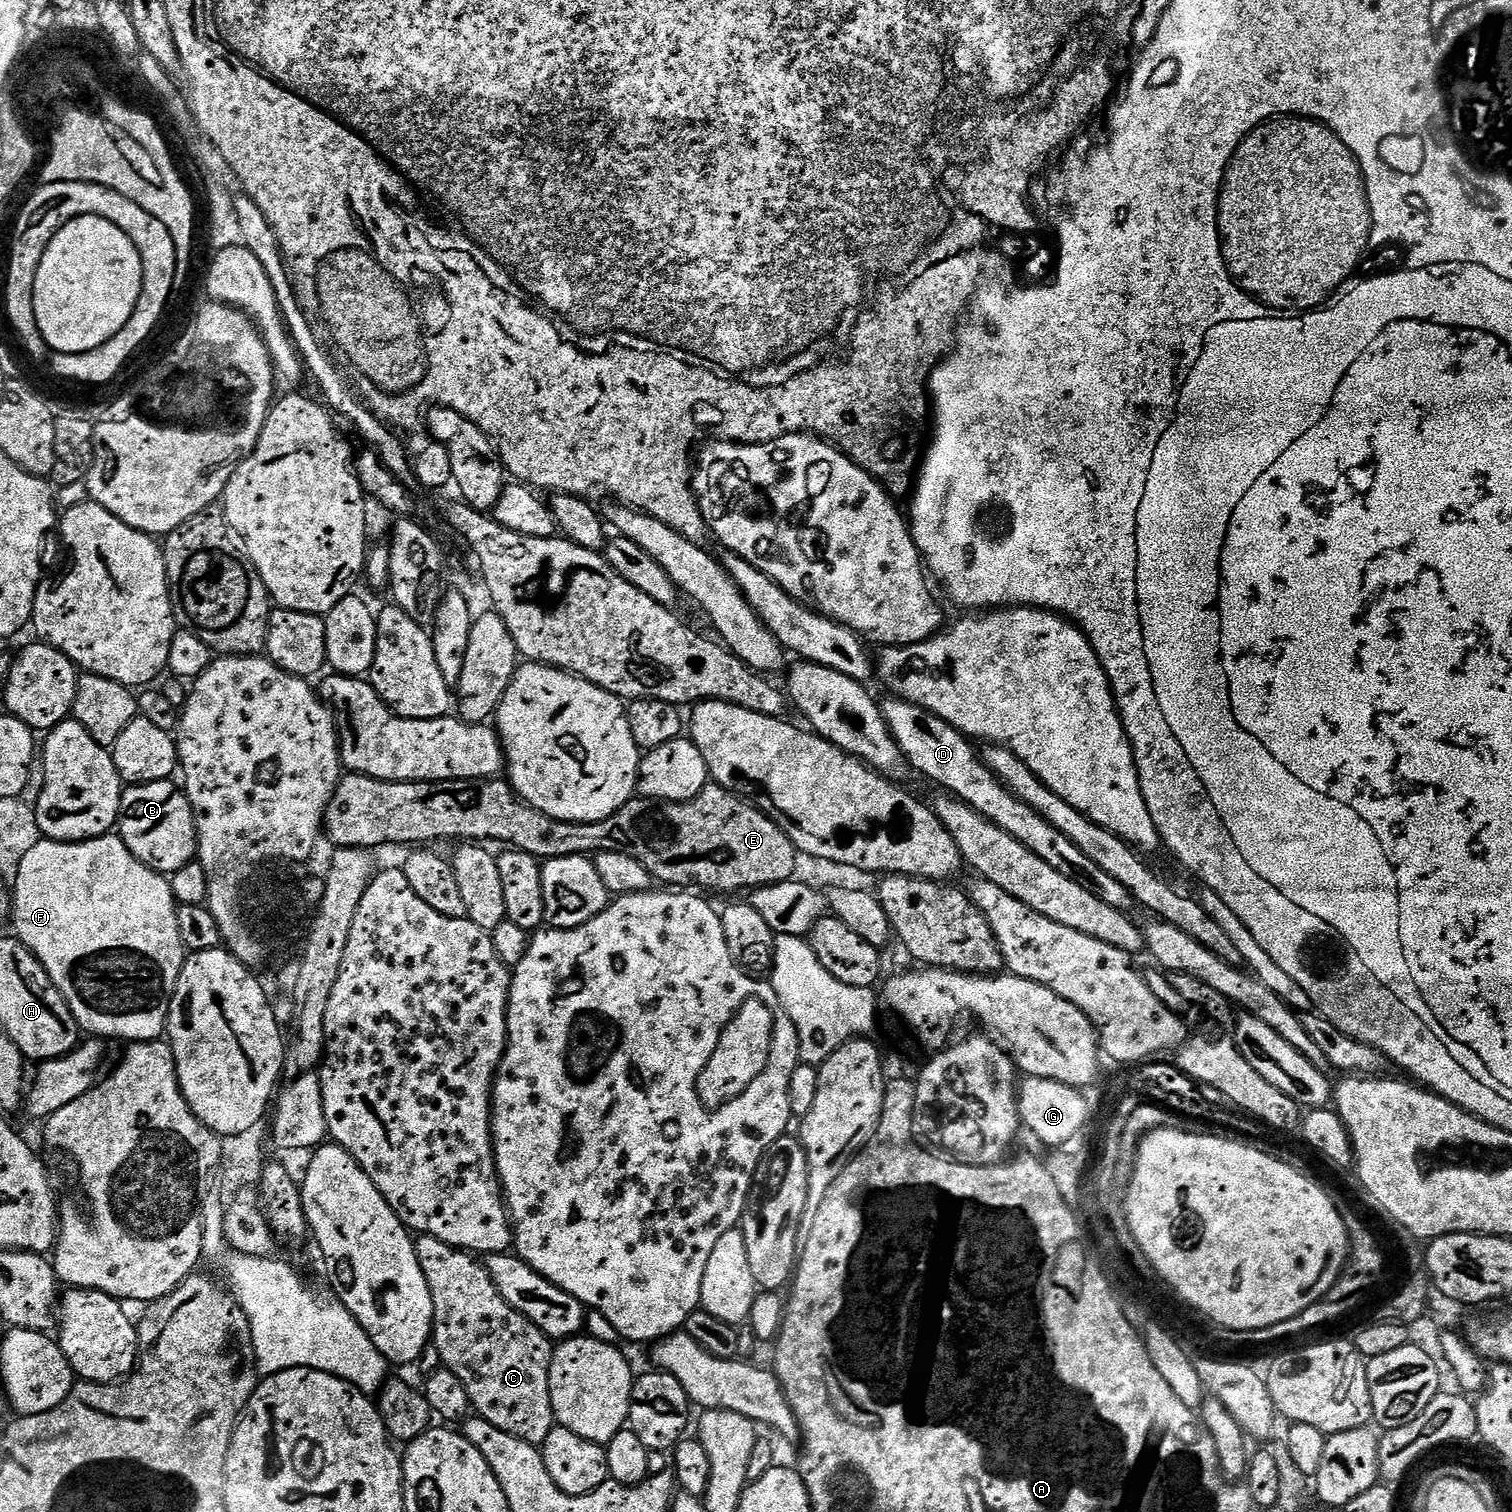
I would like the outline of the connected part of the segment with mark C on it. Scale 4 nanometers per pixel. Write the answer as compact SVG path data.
M417 1235L414 1243L418 1254L418 1266L422 1266L422 1274L426 1278L426 1286L430 1286L430 1298L434 1302L431 1343L434 1345L434 1352L436 1348L437 1354L440 1355L439 1363L443 1367L449 1368L462 1382L462 1386L468 1395L468 1403L474 1409L475 1415L482 1417L486 1422L490 1422L490 1426L498 1426L498 1430L502 1430L514 1438L525 1440L537 1446L543 1444L546 1434L550 1434L550 1430L554 1426L552 1403L550 1402L550 1378L548 1377L554 1351L553 1341L549 1340L545 1332L538 1330L538 1326L534 1326L534 1322L530 1322L525 1316L518 1314L518 1310L514 1310L514 1306L506 1303L502 1298L502 1294L498 1294L487 1267L481 1261L479 1264L476 1261L479 1259L473 1253L466 1252L462 1248L451 1248L446 1242L442 1242L433 1236Z

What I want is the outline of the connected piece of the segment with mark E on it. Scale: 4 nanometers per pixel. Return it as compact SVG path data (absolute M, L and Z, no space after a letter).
M344 774L334 790L332 801L324 815L323 831L336 848L366 848L377 850L383 844L428 846L431 840L488 842L501 840L508 848L520 848L534 854L542 862L571 856L591 857L597 852L621 852L638 858L652 875L653 881L680 890L708 892L744 892L762 886L793 879L798 853L790 838L766 813L742 796L735 796L721 784L709 783L694 798L686 802L633 798L610 818L598 822L562 822L534 810L516 795L504 778L490 780L376 780L372 776Z

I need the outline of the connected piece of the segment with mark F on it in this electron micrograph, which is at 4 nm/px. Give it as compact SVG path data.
M116 834L75 842L41 838L37 845L22 859L21 866L18 867L14 891L10 896L10 920L11 923L16 923L17 933L15 932L15 935L20 943L25 944L42 962L42 966L50 974L52 985L60 991L62 998L70 1006L70 1010L76 1021L80 1023L81 1029L85 1033L90 1032L88 1034L96 1038L109 1036L112 1040L124 1040L123 1042L158 1040L165 1035L168 1026L168 1007L186 959L186 949L182 936L179 934L177 909L178 905L172 893L169 877L152 868L147 868Z

